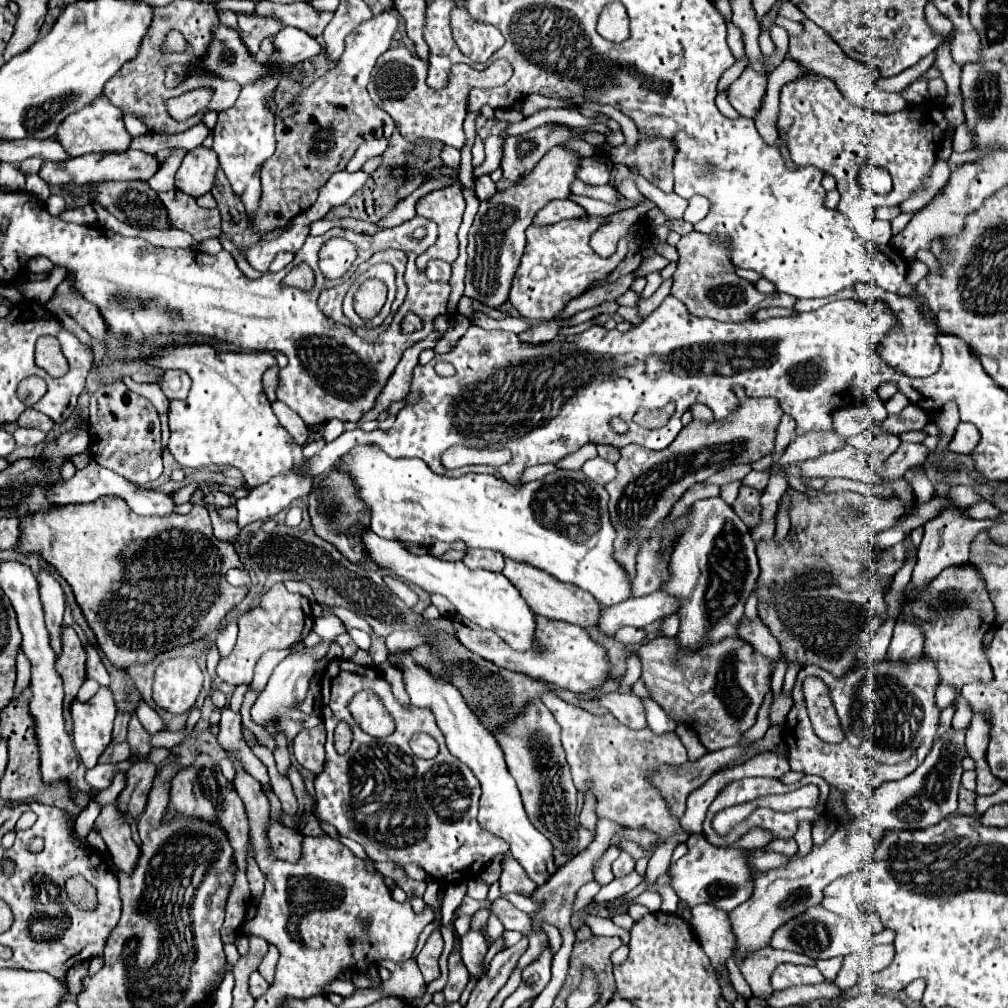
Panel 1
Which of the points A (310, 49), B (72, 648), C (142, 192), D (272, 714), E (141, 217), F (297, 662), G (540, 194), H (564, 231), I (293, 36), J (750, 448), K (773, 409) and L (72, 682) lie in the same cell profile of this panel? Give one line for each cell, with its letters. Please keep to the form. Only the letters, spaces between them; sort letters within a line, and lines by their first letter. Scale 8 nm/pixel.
A I
B L
C E
D F
G
H
J K

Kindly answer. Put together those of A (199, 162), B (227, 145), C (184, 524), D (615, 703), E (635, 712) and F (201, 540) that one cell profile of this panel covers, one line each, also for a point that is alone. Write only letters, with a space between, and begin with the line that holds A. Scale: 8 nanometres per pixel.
A
B
C F
D E

